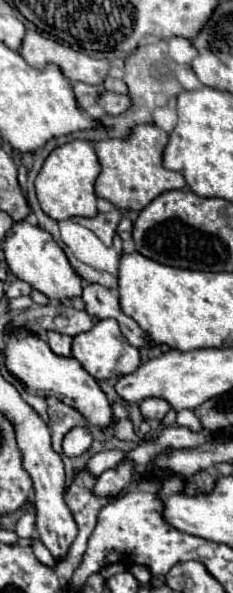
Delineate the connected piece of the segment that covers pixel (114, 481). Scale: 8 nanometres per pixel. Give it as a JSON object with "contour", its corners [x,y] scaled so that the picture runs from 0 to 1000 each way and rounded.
{"contour":[[[532,777],[498,791],[446,794],[412,808],[395,831],[421,838],[498,838],[506,831],[524,831],[567,815],[567,808],[575,808],[575,781]]]}

